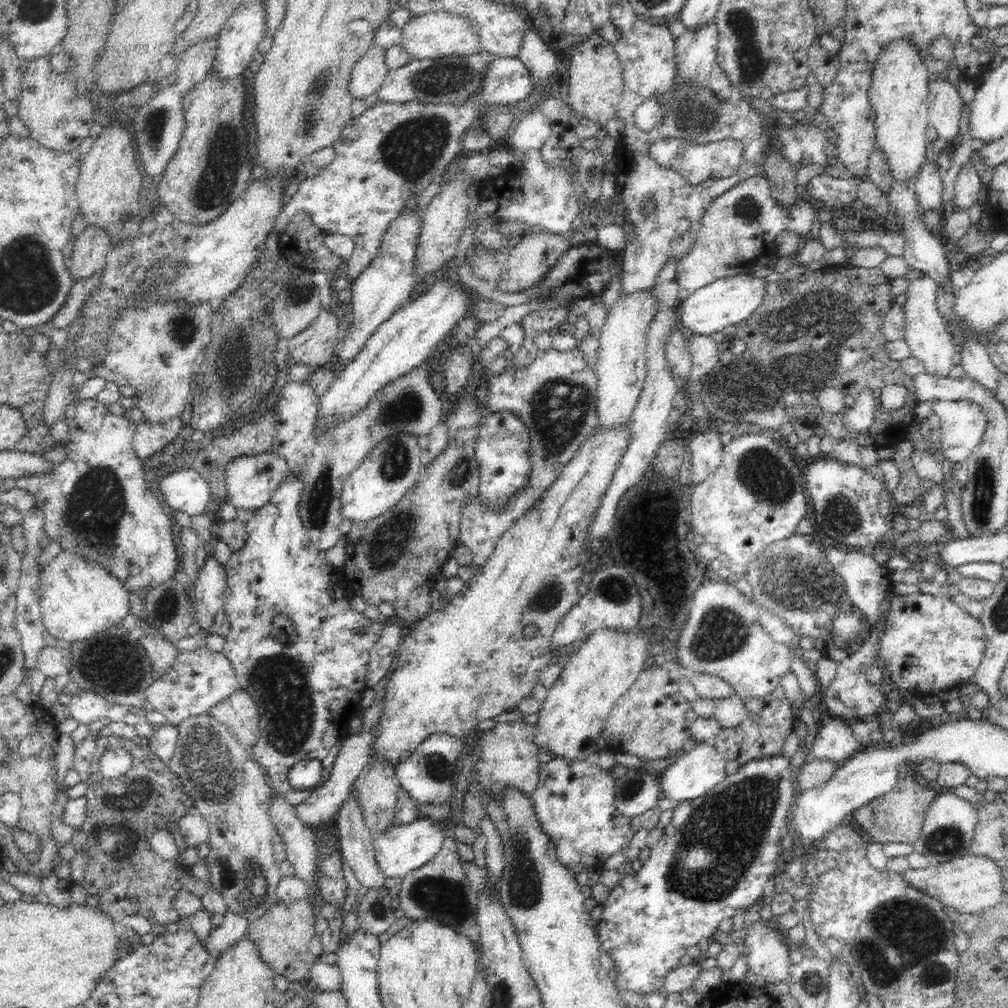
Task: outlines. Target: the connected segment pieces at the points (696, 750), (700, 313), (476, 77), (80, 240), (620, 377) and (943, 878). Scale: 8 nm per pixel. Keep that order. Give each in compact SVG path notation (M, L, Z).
M696 742L692 750L683 753L672 766L657 775L662 796L682 802L706 794L726 778L726 763L724 755L711 742Z
M748 274L719 278L696 290L692 296L688 296L679 304L677 322L694 335L710 336L726 328L732 328L732 324L750 318L750 314L758 308L766 296L766 284L766 279Z
M479 53L427 60L412 59L406 66L389 70L376 95L379 101L396 104L410 101L426 104L460 104L480 92L489 63L490 58L484 58Z
M88 225L81 233L75 234L73 240L67 268L74 281L86 278L105 266L106 256L113 248L107 230Z
M654 287L619 297L601 328L597 354L597 428L616 428L626 424L640 398L647 376L647 336L649 324L655 315Z
M971 853L952 858L948 862L935 861L924 869L910 867L901 875L910 886L935 898L944 907L954 908L960 914L979 914L1005 896L1002 886L1006 874L1001 871L1001 863Z

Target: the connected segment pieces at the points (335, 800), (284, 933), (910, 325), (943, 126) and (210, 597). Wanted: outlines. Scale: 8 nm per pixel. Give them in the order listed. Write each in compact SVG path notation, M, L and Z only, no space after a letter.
M383 700L375 702L372 706L366 707L360 712L361 725L359 732L347 736L340 752L338 752L334 759L333 768L330 770L328 780L322 782L316 789L313 789L310 796L302 804L296 806L296 814L306 827L315 829L320 823L326 824L326 822L332 821L336 817L342 802L346 800L348 792L350 792L350 788L353 786L353 782L371 760L371 746L375 739L375 732L377 731L378 721L382 714L382 707Z
M311 892L305 899L293 903L278 902L270 906L260 918L250 922L246 937L260 949L260 959L272 968L275 975L285 977L292 983L307 983L310 966L304 966L304 960L314 960L314 956L308 954L308 946L315 935L314 920L319 904L318 896Z
M909 268L904 276L910 282L906 289L906 302L904 307L905 330L904 339L910 347L911 356L917 358L925 368L928 375L938 378L948 378L952 363L952 356L959 351L956 335L950 330L945 319L938 313L936 296L939 285L927 274L921 275L921 271Z
M945 77L931 78L927 101L929 124L938 133L938 138L955 146L960 139L960 113L963 106L958 89L950 84Z
M209 551L209 556L204 565L199 567L195 588L192 591L196 615L198 615L197 627L204 631L206 635L211 634L215 617L223 611L226 587L225 565L216 561L214 554Z

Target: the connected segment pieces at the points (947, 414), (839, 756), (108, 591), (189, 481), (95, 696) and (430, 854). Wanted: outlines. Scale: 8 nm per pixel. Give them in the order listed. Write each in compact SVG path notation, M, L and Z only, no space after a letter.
M924 401L919 402L915 408L916 422L920 422L927 418L930 414L934 414L941 421L941 438L936 448L939 450L941 459L947 458L952 463L961 463L966 460L971 452L980 444L982 436L986 432L986 424L988 422L987 411L982 405L974 401Z
M826 716L821 719L819 725L812 748L809 750L809 752L812 752L810 759L832 761L841 764L843 761L848 760L851 756L854 756L854 754L862 749L861 744L853 735L853 730L850 728L847 720L842 718L829 719Z
M62 551L41 569L38 590L42 595L39 605L45 631L65 647L100 634L110 626L121 626L130 611L130 592L126 587L101 564L70 551Z
M178 470L168 474L160 482L159 489L172 511L180 511L190 517L205 514L212 500L209 483L194 470Z
M79 690L72 695L67 704L70 710L70 718L76 719L78 724L92 724L100 718L107 716L111 702L104 696L92 690Z
M418 818L408 824L394 825L383 833L377 834L373 847L376 850L376 860L380 871L388 878L395 878L397 881L403 879L438 854L449 832L448 824L431 818Z

